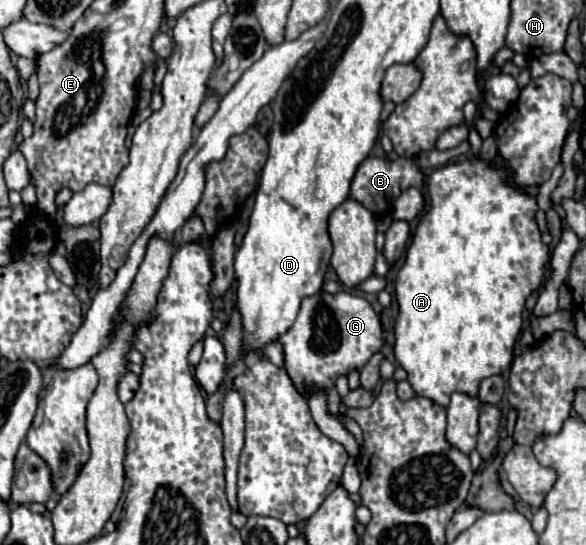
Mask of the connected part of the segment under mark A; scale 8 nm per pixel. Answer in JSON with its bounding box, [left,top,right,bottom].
[394,158,548,406]

